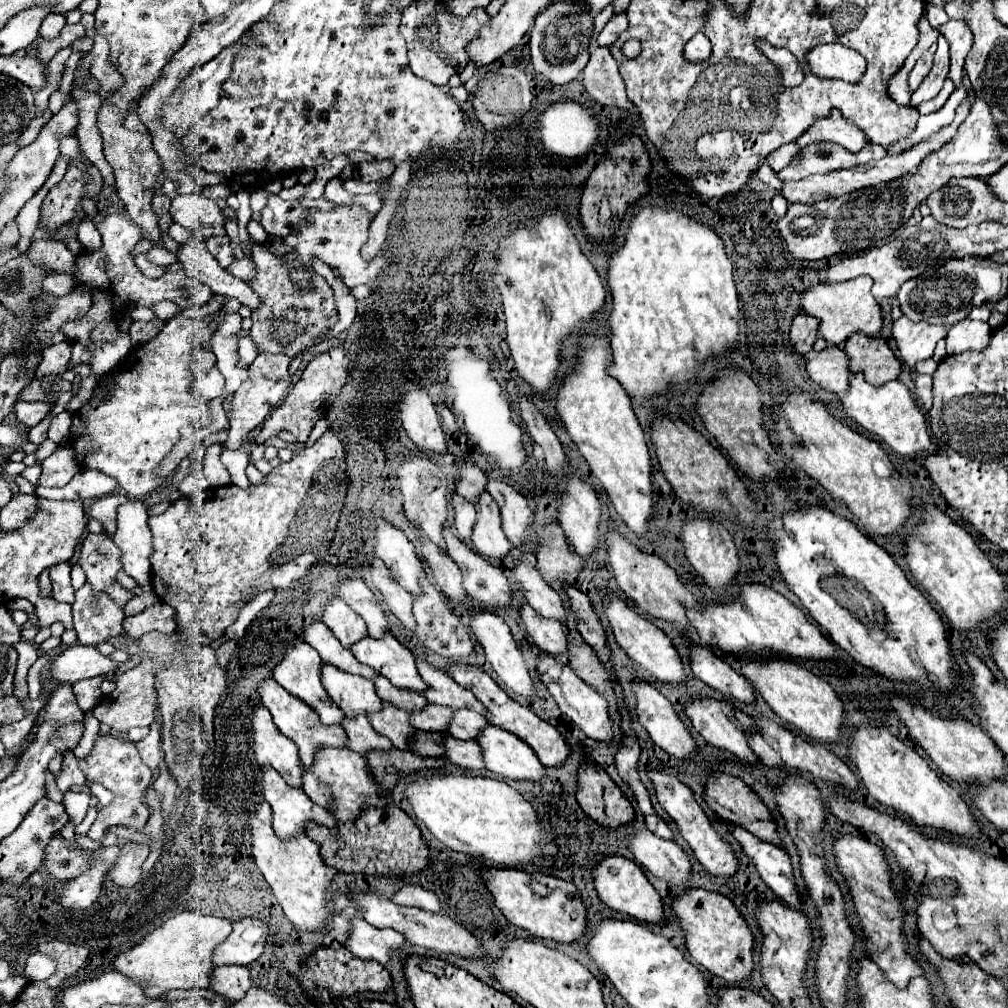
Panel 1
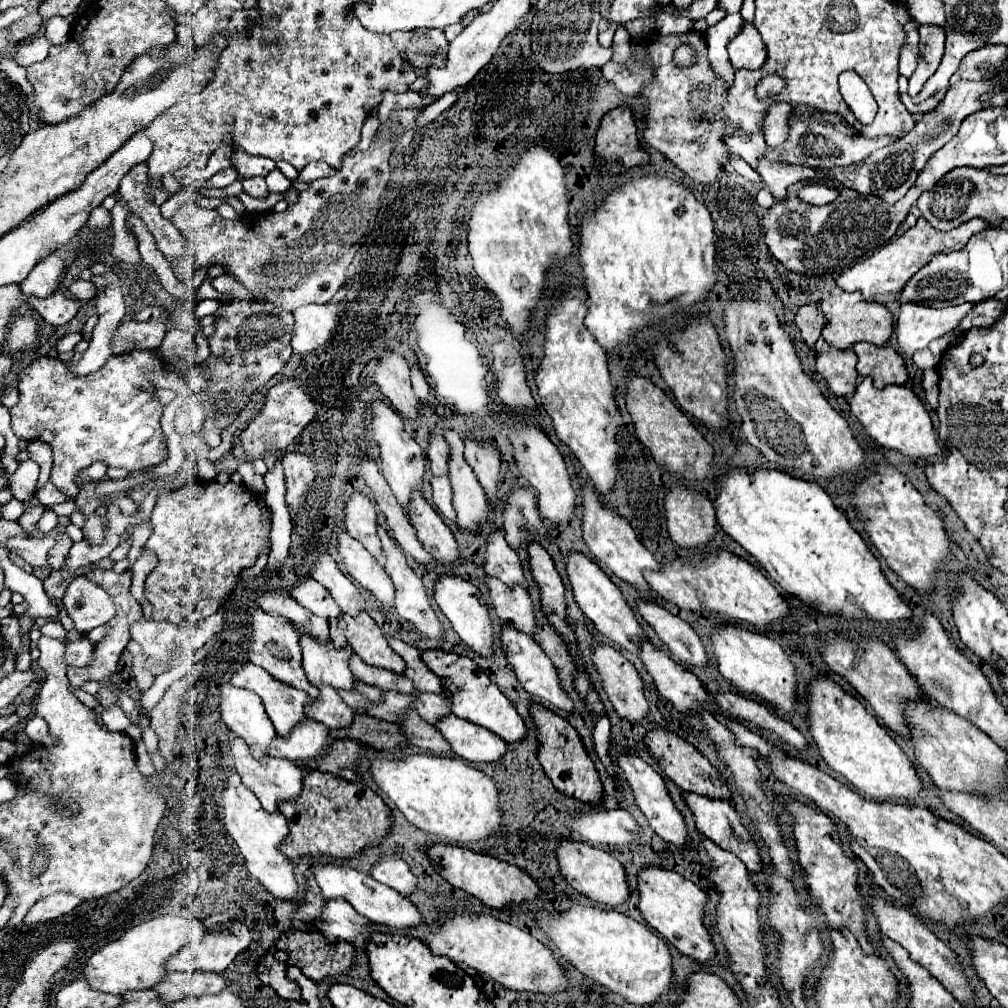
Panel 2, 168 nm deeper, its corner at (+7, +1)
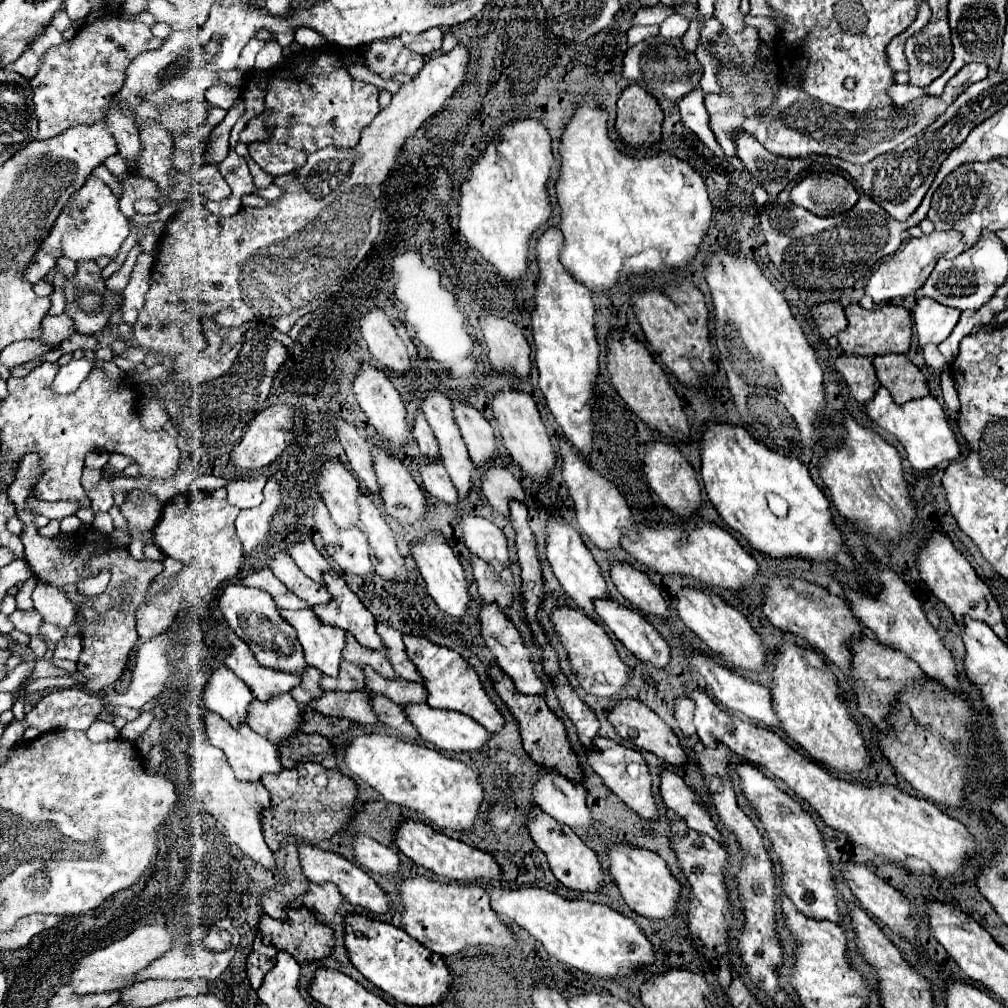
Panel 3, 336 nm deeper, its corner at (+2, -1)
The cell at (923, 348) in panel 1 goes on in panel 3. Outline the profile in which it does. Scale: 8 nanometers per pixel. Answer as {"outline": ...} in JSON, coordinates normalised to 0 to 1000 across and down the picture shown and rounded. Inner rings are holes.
{"outline":[[[914,296],[910,300],[908,312],[906,312],[912,341],[914,343],[918,343],[922,339],[934,341],[943,331],[943,327],[947,325],[951,312],[953,310],[947,306],[939,306],[936,302],[930,302],[928,298]]]}

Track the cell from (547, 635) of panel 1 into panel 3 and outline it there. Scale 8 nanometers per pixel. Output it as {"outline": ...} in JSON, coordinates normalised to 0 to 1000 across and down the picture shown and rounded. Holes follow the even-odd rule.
{"outline":[[[467,550],[467,567],[469,575],[473,577],[473,585],[481,597],[493,599],[497,605],[503,605],[503,601],[509,595],[509,571],[505,565],[491,567],[487,560]]]}

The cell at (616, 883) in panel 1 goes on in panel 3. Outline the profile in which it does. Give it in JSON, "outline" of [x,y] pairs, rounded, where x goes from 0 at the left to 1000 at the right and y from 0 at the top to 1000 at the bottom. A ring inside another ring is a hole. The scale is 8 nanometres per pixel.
{"outline":[[[529,800],[523,810],[523,823],[527,833],[533,837],[533,841],[543,849],[547,865],[559,879],[574,885],[592,885],[592,881],[596,881],[598,865],[592,847],[586,841],[582,841],[564,819],[555,817],[545,808],[541,808],[535,800]]]}

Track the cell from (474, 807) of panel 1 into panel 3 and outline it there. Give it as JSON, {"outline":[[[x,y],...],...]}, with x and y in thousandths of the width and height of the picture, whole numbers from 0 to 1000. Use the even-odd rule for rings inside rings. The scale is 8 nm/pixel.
{"outline":[[[370,726],[346,734],[340,740],[340,756],[354,772],[364,776],[384,796],[402,800],[434,823],[463,823],[475,808],[479,794],[475,770],[459,756],[447,754],[432,742],[404,736],[396,730]]]}

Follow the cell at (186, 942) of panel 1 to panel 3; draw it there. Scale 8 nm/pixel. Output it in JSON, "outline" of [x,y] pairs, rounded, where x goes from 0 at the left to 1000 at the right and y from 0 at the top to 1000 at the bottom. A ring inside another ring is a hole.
{"outline":[[[140,919],[126,927],[124,931],[108,937],[106,940],[94,942],[80,950],[68,968],[68,978],[74,986],[94,986],[94,984],[112,984],[132,976],[132,968],[146,960],[152,952],[162,948],[172,937],[170,927],[162,919]]]}

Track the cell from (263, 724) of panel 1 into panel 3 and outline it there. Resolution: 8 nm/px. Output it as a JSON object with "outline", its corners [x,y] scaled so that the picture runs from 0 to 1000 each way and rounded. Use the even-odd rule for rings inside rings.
{"outline":[[[219,661],[211,665],[199,692],[205,704],[217,708],[235,722],[235,718],[243,716],[243,706],[253,690],[247,687],[247,683],[243,683],[241,675],[231,669],[231,665]]]}

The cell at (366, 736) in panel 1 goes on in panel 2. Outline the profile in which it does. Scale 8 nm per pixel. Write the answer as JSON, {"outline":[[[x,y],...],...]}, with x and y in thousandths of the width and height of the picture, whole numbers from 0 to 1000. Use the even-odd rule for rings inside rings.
{"outline":[[[317,681],[317,692],[310,698],[310,714],[319,716],[327,724],[335,724],[349,720],[351,710],[353,706],[345,698],[341,698],[333,685],[329,685],[327,681]]]}

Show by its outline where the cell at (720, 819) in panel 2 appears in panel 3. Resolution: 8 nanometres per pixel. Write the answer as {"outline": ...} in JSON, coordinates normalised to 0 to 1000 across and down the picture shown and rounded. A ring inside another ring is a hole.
{"outline":[[[656,764],[656,778],[654,778],[654,788],[660,796],[662,802],[666,802],[684,821],[705,829],[707,833],[715,835],[715,827],[709,821],[707,813],[699,806],[693,788],[670,766],[666,764]]]}

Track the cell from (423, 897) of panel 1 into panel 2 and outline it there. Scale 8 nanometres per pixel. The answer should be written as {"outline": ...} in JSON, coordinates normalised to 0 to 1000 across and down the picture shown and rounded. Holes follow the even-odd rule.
{"outline":[[[381,849],[375,859],[369,861],[369,871],[391,881],[399,889],[413,885],[413,869],[407,865],[405,857],[391,849]]]}

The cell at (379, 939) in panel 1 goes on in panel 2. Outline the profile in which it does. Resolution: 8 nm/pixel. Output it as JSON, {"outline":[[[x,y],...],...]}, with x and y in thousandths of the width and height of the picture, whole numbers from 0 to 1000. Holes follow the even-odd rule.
{"outline":[[[339,891],[323,895],[321,915],[315,917],[317,925],[329,937],[337,933],[351,935],[353,929],[361,927],[367,919],[369,915],[365,915],[365,911],[357,911],[357,907],[353,907],[349,899],[345,899],[345,895],[341,895]]]}

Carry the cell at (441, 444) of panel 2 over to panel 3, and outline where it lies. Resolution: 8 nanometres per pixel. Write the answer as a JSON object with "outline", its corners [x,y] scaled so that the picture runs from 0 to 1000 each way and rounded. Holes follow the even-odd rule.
{"outline":[[[414,411],[412,413],[412,421],[410,421],[410,435],[416,442],[416,446],[426,452],[426,454],[432,454],[436,448],[434,448],[434,437],[430,437],[430,429],[422,417],[422,413]]]}

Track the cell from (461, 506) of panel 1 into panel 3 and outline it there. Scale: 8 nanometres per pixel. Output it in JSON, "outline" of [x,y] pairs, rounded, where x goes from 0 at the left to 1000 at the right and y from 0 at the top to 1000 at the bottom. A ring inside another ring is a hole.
{"outline":[[[426,456],[424,460],[420,460],[416,464],[418,468],[418,476],[420,482],[426,490],[430,490],[432,494],[443,498],[443,500],[451,500],[453,498],[453,486],[441,466],[441,462],[438,460],[438,456]]]}

